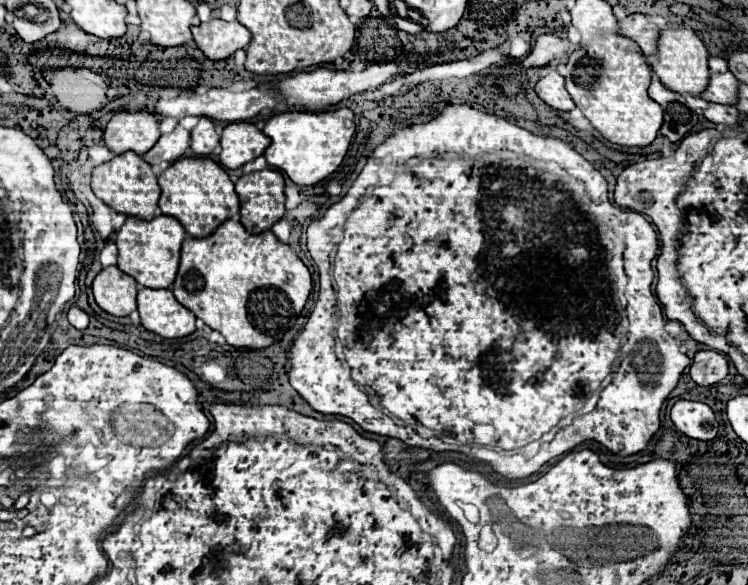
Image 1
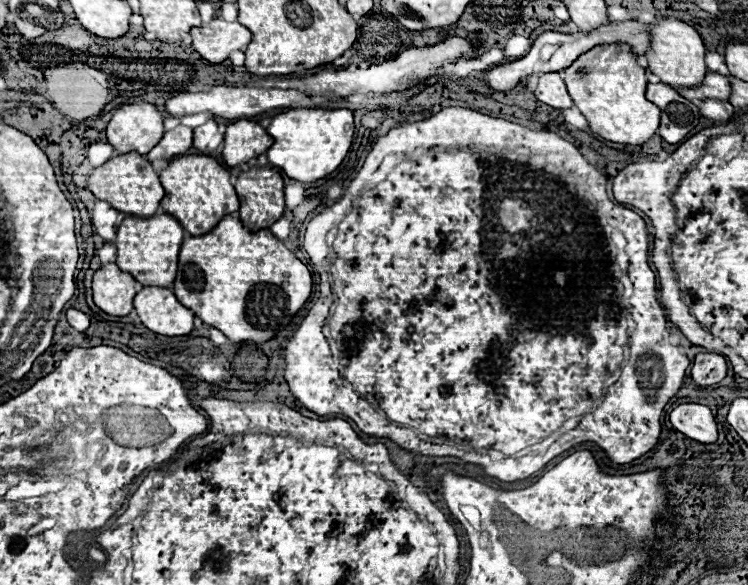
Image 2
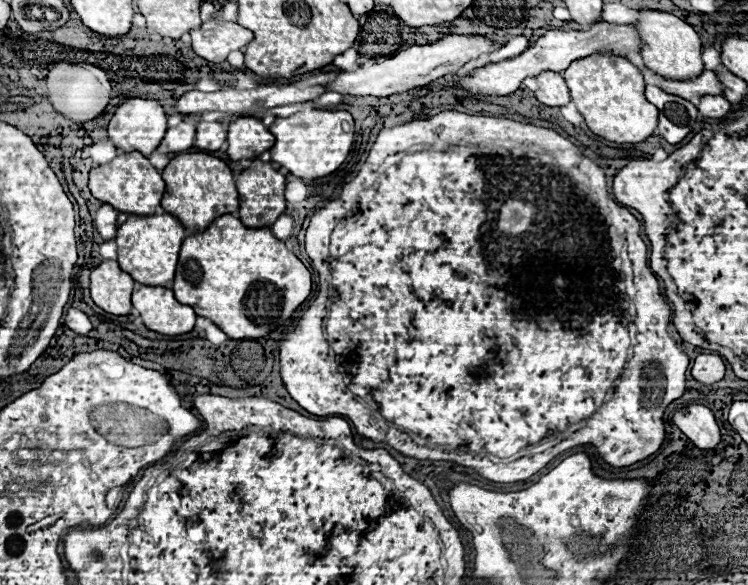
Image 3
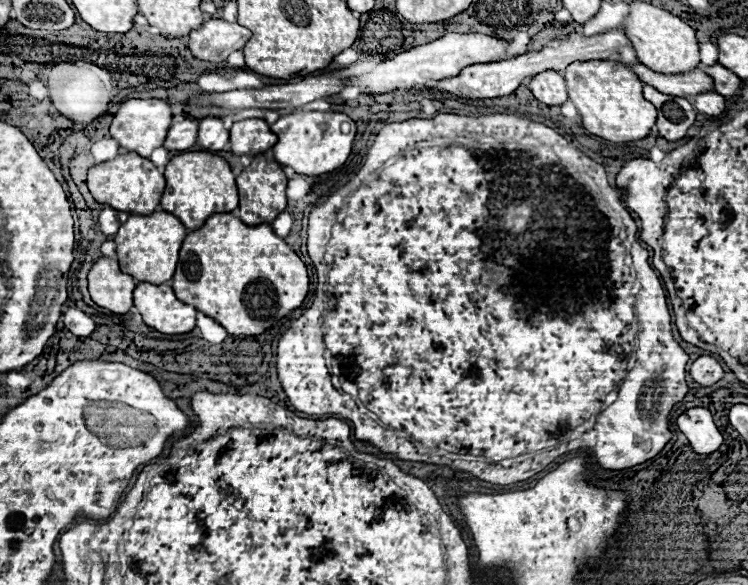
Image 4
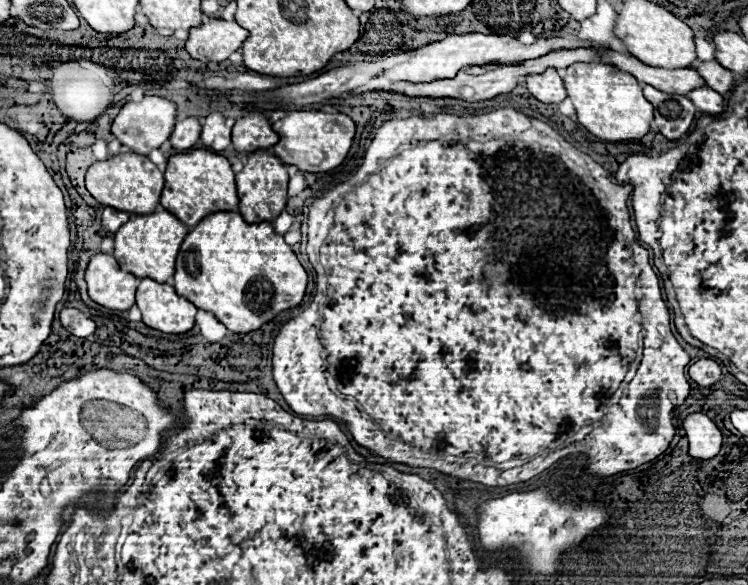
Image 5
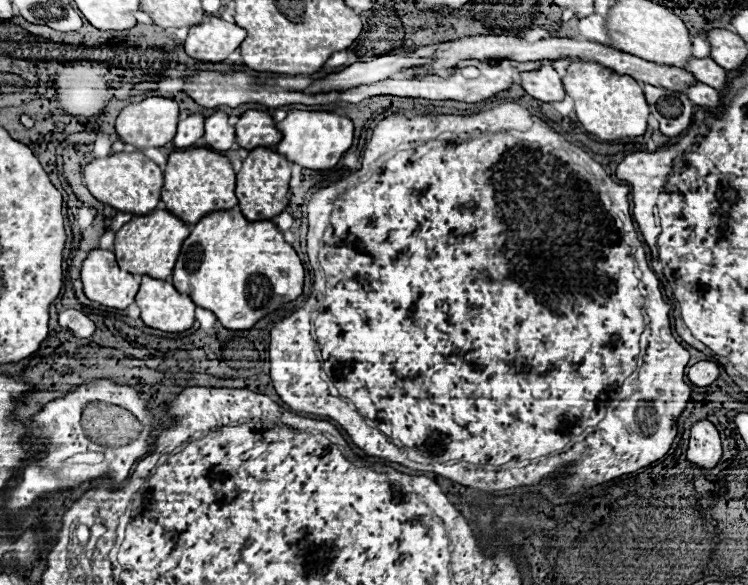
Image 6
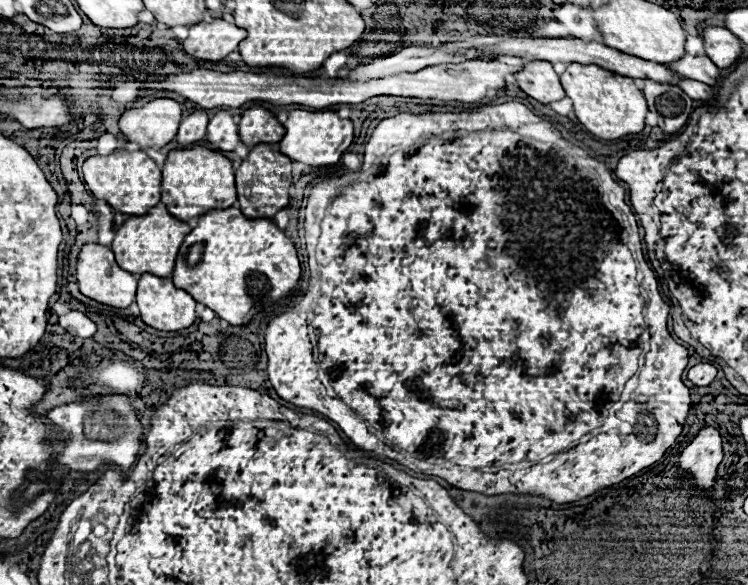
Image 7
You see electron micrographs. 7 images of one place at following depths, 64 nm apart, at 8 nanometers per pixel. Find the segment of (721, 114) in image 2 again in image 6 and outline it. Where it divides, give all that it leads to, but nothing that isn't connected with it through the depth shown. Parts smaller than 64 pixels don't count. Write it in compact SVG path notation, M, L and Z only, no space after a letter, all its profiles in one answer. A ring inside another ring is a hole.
M696 82L694 86L690 86L686 90L686 94L694 104L698 104L702 108L708 108L708 110L716 110L718 104L720 104L720 92L702 84L702 82Z

